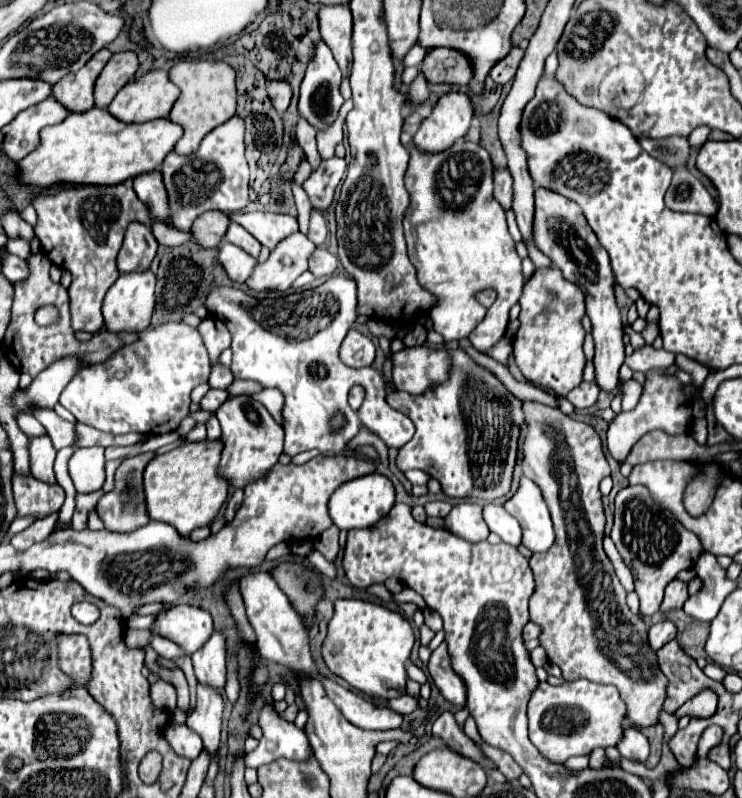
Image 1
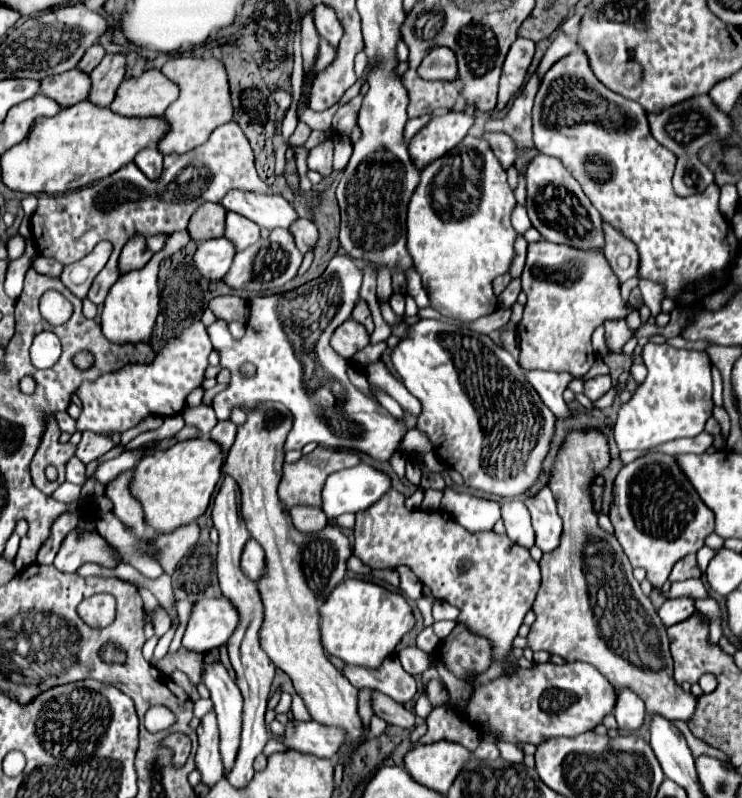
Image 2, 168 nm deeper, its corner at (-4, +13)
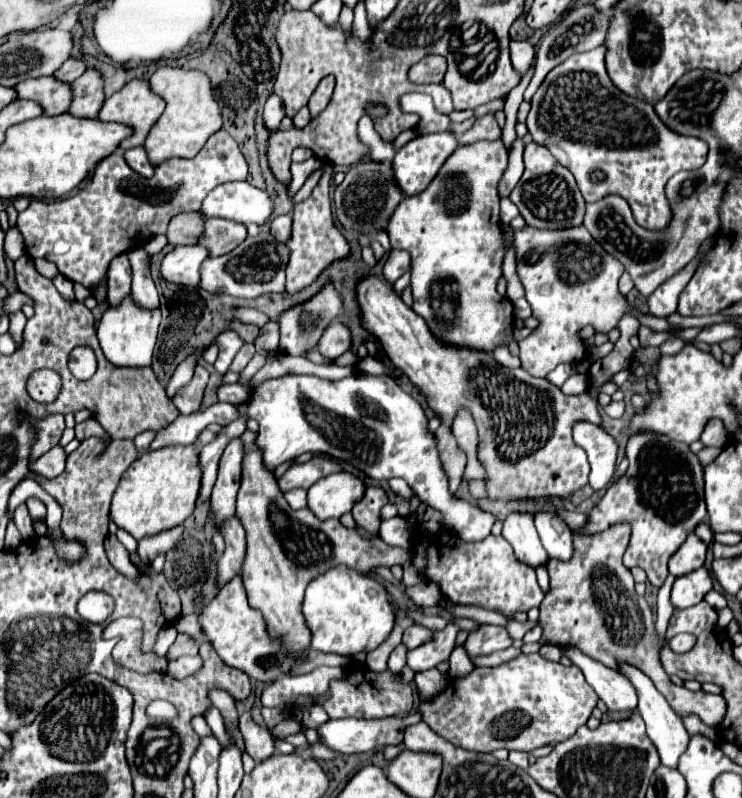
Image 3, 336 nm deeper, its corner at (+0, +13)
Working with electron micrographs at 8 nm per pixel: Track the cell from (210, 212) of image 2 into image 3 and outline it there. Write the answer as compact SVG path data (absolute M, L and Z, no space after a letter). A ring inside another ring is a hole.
M201 211L179 213L171 219L167 229L167 239L171 245L195 245L203 235L205 215Z

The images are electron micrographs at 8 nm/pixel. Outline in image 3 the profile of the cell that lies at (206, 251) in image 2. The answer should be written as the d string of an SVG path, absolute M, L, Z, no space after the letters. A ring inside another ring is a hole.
M185 245L175 247L165 255L161 263L161 275L179 285L199 285L201 279L201 263L209 257L209 251L201 245Z

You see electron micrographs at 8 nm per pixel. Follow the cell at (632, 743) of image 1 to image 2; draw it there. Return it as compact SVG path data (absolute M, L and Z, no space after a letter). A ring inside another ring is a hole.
M615 689L617 701L613 715L623 733L631 733L643 725L645 719L645 703L631 689Z

